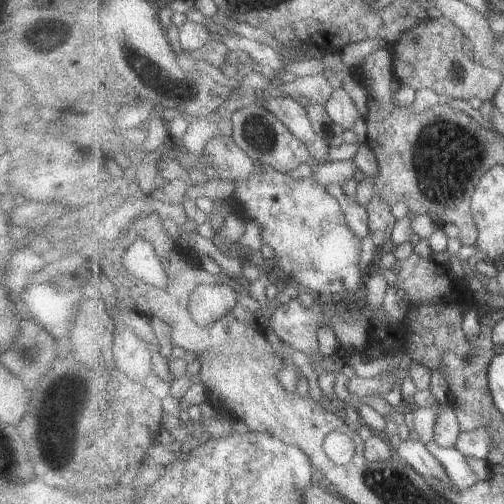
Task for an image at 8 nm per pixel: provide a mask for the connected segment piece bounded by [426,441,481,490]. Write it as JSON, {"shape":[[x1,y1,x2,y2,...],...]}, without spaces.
{"shape":[[435,441,427,442,426,445,433,453,433,456,443,464,445,472,449,474,449,478,451,478,451,482,455,484,455,487,461,490,467,490,471,486,477,486,481,482,481,478,469,466,468,457,458,448,443,448]]}

